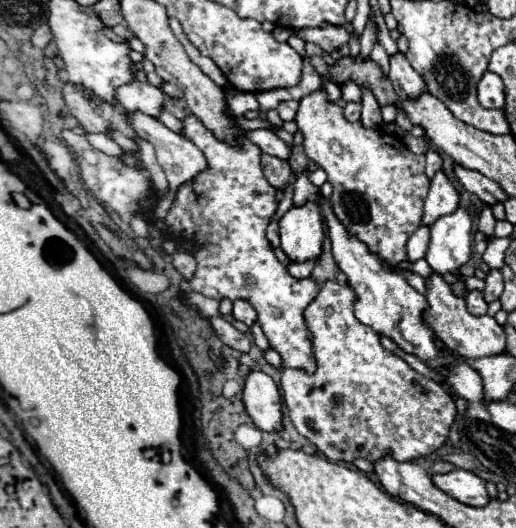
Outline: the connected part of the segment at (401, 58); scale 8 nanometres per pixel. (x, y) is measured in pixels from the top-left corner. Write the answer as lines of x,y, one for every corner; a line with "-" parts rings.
402,52
390,56
388,76
392,76
392,80
396,80
396,84
400,84
400,88
404,88
404,92
416,92
416,88
424,88
424,80
410,66
410,62
406,60
406,56

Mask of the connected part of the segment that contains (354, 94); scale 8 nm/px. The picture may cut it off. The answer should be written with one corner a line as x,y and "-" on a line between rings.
346,82
346,84
342,86
342,98
344,98
346,102
360,102
360,100
362,100
362,90
360,90
360,86
354,84
354,82

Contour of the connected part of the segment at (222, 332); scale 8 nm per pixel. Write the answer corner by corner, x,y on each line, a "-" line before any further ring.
212,316
212,318
208,318
208,322
212,324
214,334
216,334
226,346
230,346
230,348
234,348
234,350
238,350
238,352
248,352
248,350
250,350
250,342
248,342
246,334
238,332
228,320
224,320
224,318
220,318
220,316

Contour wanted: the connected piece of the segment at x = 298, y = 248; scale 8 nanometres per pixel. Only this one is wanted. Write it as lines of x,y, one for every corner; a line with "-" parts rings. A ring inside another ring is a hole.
316,202
302,206
290,206
290,210
278,220
280,246
292,262
316,260
322,252
324,220

